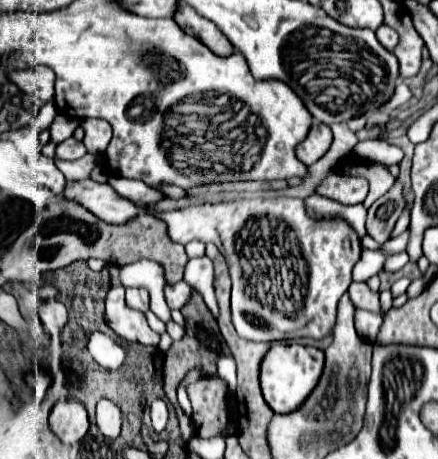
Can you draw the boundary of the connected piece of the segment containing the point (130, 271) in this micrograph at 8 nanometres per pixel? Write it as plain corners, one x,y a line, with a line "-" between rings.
138,261
120,267
120,281
122,286
144,287
150,293
150,311
160,317
164,323
170,321
170,309
164,301
164,285
166,279
162,277
162,267
154,265
154,261

